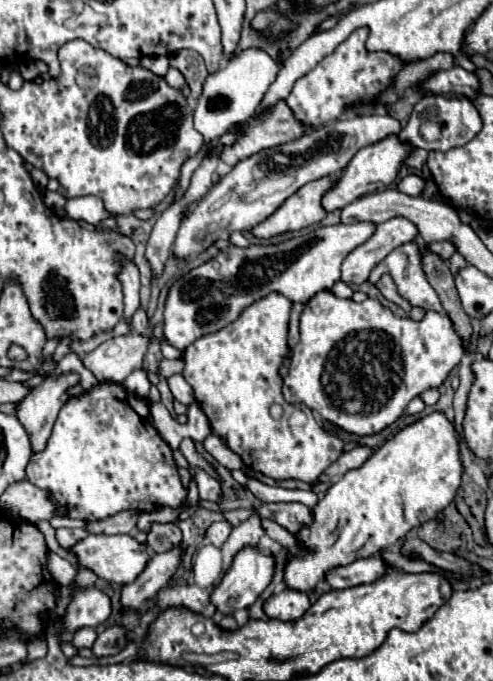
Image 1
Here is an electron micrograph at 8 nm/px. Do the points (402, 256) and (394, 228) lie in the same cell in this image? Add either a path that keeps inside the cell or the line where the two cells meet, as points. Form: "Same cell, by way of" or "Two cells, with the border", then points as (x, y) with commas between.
Two cells, with the border (368, 280), (371, 271), (393, 249), (397, 249), (397, 247), (405, 243), (417, 241)

